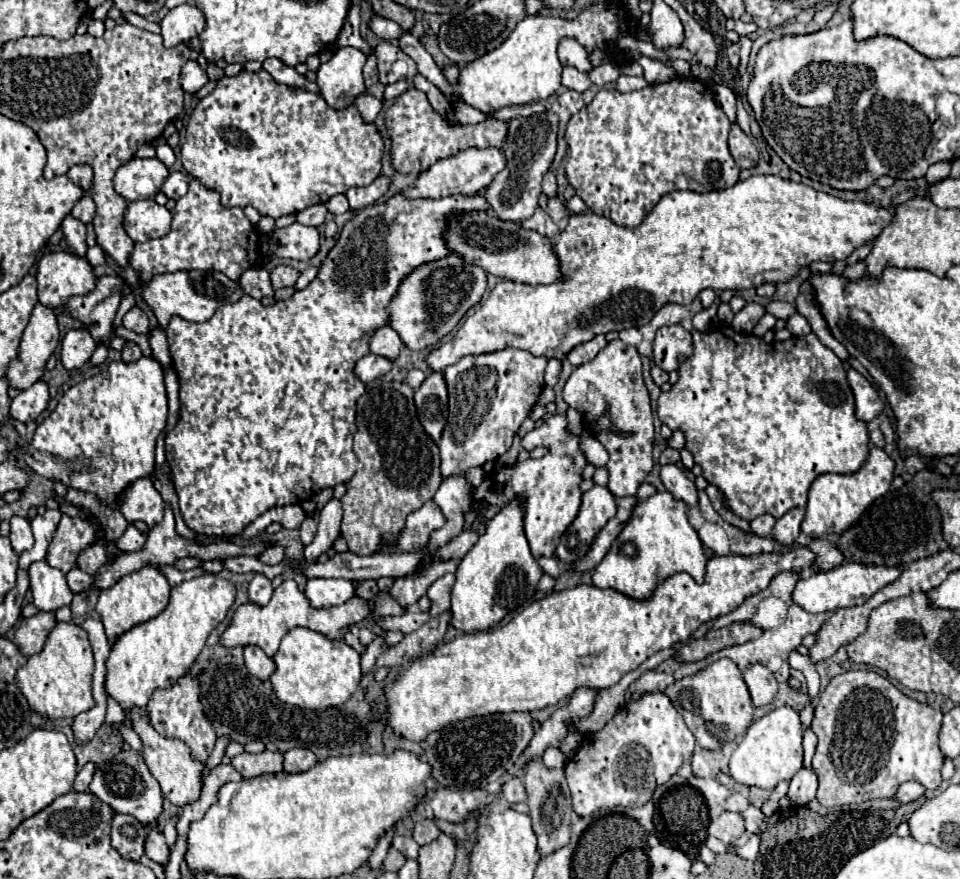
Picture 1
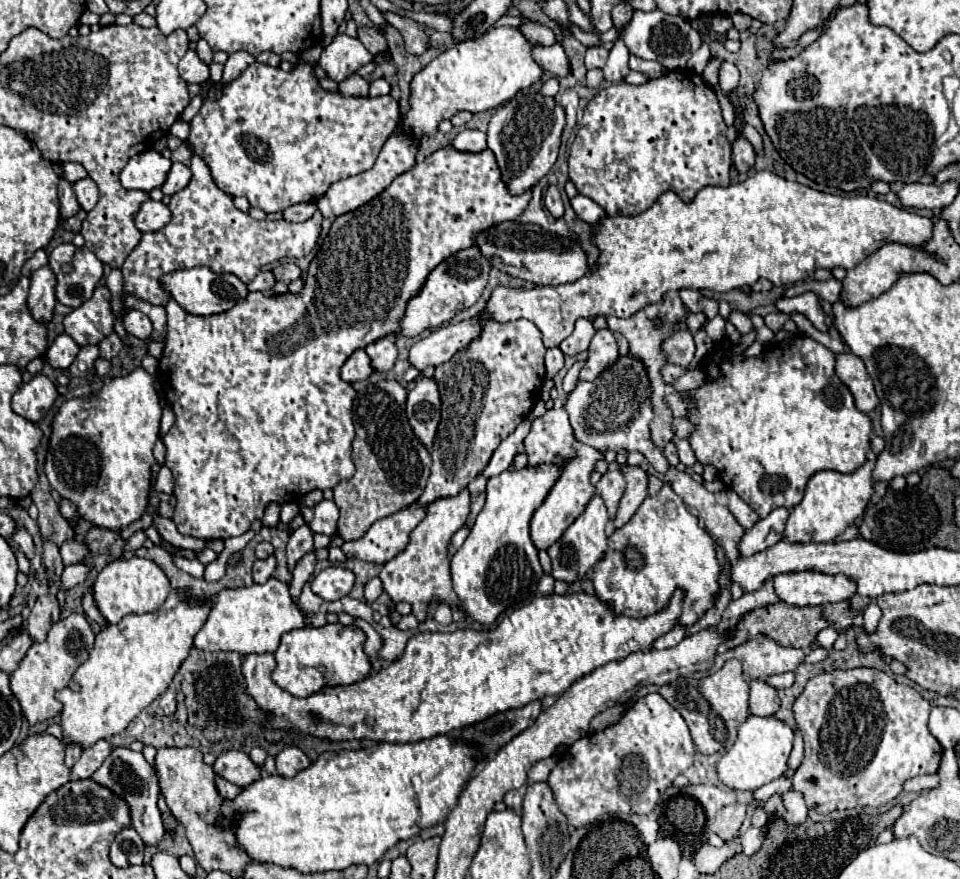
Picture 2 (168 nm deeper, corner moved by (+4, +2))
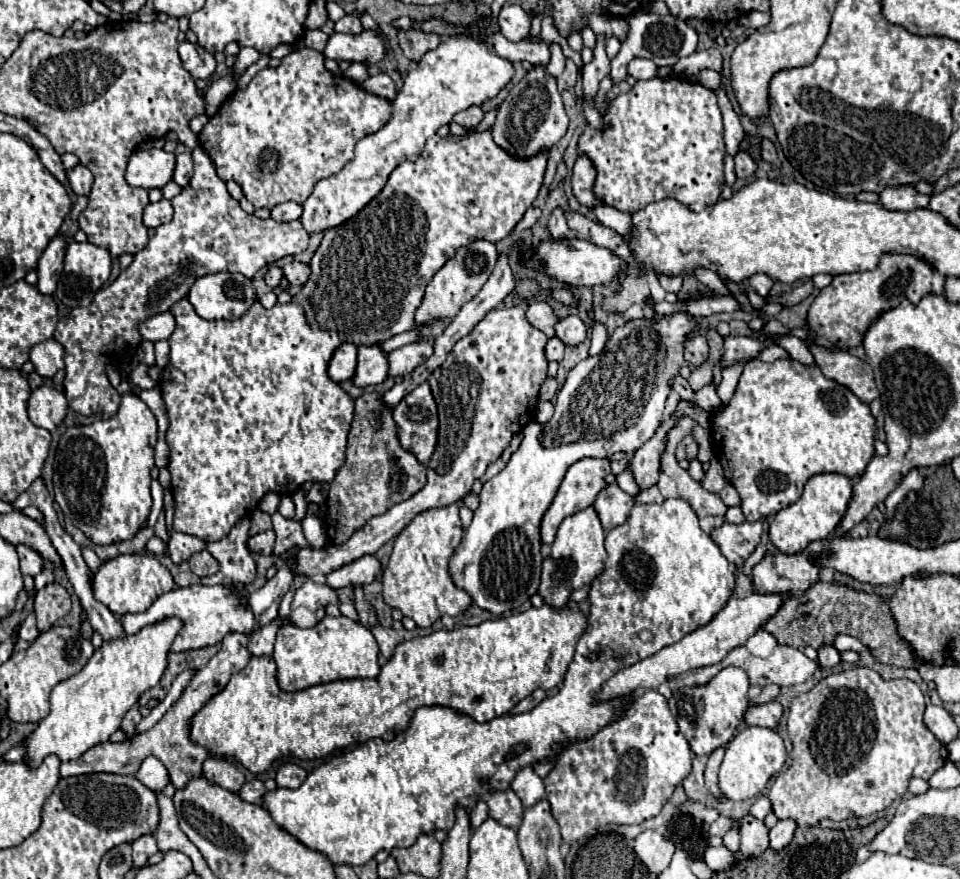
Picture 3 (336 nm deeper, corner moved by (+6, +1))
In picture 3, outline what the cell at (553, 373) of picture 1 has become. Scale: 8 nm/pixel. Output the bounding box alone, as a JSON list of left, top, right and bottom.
[546,338,566,360]

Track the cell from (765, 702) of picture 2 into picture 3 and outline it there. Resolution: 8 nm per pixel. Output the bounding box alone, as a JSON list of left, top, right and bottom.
[744,702,782,728]

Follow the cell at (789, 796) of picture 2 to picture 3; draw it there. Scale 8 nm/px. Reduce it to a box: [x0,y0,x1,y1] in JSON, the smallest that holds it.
[770,820,796,850]

